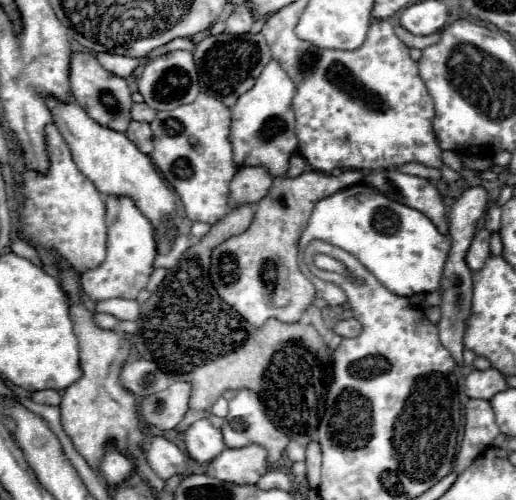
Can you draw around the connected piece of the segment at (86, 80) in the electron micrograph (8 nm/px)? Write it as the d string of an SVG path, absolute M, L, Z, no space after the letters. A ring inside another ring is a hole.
M74 52L70 60L70 90L72 98L88 112L90 118L100 122L102 126L108 126L118 132L126 132L130 118L130 90L126 86L126 80L108 72L100 66L96 56L92 52Z

